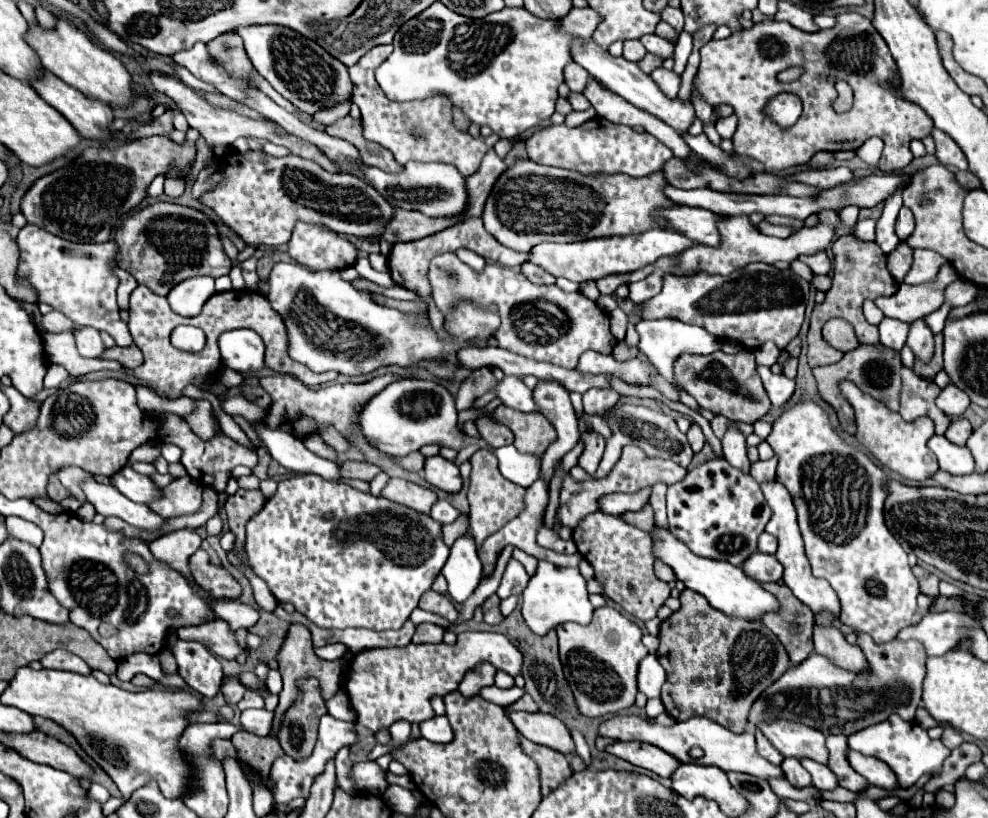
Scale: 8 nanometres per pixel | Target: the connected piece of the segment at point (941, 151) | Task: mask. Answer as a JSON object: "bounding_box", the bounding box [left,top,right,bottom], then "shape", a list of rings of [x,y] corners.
{"bounding_box":[932,128,968,170],"shape":[[[934,128],[932,136],[936,142],[936,158],[940,160],[940,164],[952,166],[956,170],[968,170],[968,160],[964,156],[964,152],[946,132],[940,132]]]}

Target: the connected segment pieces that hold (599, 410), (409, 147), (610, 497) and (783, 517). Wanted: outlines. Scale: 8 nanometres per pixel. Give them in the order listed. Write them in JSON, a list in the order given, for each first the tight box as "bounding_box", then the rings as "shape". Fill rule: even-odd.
[{"bounding_box":[582,388,618,416],"shape":[[[592,388],[592,390],[584,392],[584,396],[582,396],[584,414],[590,414],[590,416],[606,416],[608,410],[616,404],[616,400],[618,400],[618,392]]]},{"bounding_box":[350,44,498,176],"shape":[[[380,44],[368,50],[354,66],[350,66],[350,78],[356,82],[356,96],[354,104],[362,112],[362,126],[364,138],[382,144],[388,148],[398,164],[414,162],[444,162],[458,168],[462,176],[470,176],[480,168],[484,154],[498,142],[498,136],[492,134],[488,138],[478,136],[472,138],[470,134],[458,132],[452,126],[452,104],[444,96],[430,96],[424,100],[410,100],[410,102],[396,102],[388,100],[382,88],[374,80],[374,70],[392,54],[392,44]]]},{"bounding_box":[598,488,650,514],"shape":[[[644,488],[636,494],[606,494],[598,500],[598,508],[604,514],[624,514],[624,512],[636,512],[648,502],[650,488]]]},{"bounding_box":[762,482,840,616],"shape":[[[780,482],[764,484],[762,492],[764,492],[768,506],[772,508],[772,518],[766,524],[766,532],[772,534],[778,540],[778,550],[776,550],[774,556],[784,566],[784,576],[782,576],[784,584],[794,592],[796,598],[800,598],[804,604],[808,604],[814,614],[818,614],[820,610],[828,610],[834,616],[838,616],[840,614],[840,602],[838,602],[836,592],[832,590],[832,586],[828,582],[824,582],[824,578],[816,578],[812,574],[808,556],[804,552],[804,540],[802,540],[802,534],[800,534],[800,528],[798,528],[798,518],[796,518],[796,510],[794,510],[794,504],[792,504],[792,496],[788,494],[788,490]]]}]

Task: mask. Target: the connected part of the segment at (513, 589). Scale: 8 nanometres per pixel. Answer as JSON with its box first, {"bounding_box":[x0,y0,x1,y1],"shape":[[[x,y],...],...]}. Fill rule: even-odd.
{"bounding_box":[496,558,530,598],"shape":[[[510,558],[496,594],[500,598],[508,598],[510,594],[522,594],[522,590],[528,586],[528,580],[530,580],[530,576],[526,574],[524,566],[518,560]]]}

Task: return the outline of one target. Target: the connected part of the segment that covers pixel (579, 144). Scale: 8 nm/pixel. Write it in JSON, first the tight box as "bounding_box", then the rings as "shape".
{"bounding_box":[526,116,674,178],"shape":[[[598,116],[578,128],[566,128],[564,124],[558,124],[542,132],[536,132],[526,140],[526,150],[534,162],[546,166],[570,168],[582,174],[622,172],[634,178],[658,172],[670,158],[674,158],[672,150],[649,133],[645,131],[638,133],[632,127],[612,124]]]}

